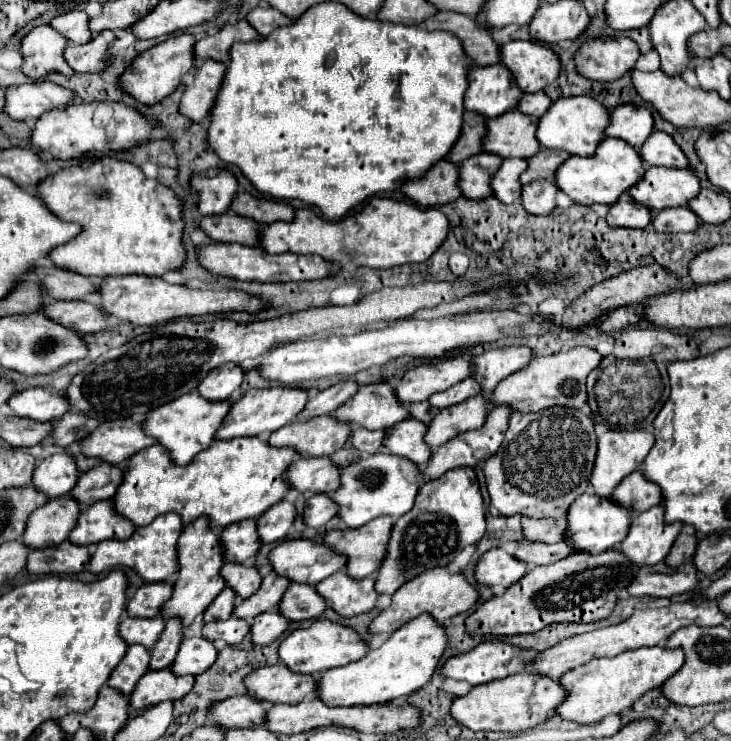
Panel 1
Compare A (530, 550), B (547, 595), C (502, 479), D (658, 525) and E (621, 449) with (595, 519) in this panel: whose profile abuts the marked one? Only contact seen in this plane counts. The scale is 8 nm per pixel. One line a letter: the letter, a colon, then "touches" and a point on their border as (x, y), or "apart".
A: touches (568, 545)
B: touches (594, 554)
C: touches (573, 502)
D: touches (626, 531)
E: touches (597, 494)

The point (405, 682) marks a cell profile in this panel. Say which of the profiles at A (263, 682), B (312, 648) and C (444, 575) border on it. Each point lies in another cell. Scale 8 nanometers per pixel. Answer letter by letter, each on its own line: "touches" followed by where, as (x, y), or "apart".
A: touches (315, 687)
B: touches (344, 664)
C: touches (414, 618)

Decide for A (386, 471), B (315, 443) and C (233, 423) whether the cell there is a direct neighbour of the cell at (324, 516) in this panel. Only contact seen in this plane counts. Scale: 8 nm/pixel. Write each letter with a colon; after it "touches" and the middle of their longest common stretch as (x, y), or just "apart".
A: touches (334, 504)
B: apart
C: apart

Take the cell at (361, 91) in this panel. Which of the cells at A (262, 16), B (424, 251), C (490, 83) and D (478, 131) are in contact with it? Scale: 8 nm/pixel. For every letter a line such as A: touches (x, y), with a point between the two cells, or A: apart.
A: touches (278, 28)
B: touches (351, 211)
C: touches (467, 87)
D: touches (460, 134)

